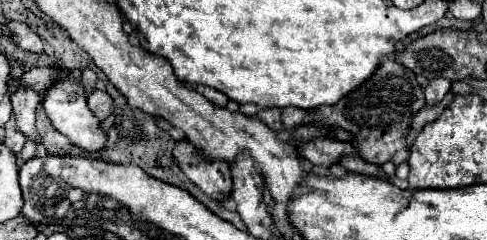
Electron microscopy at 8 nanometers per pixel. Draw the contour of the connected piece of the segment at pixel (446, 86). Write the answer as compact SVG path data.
M435 77L433 81L429 81L427 89L425 89L425 97L427 97L427 103L433 103L433 101L441 101L441 97L451 89L451 81L449 79L443 79L443 77Z

